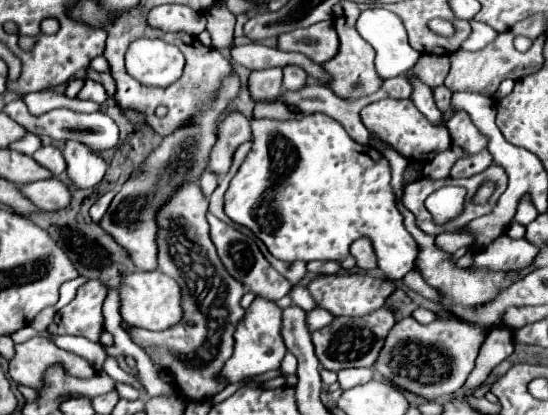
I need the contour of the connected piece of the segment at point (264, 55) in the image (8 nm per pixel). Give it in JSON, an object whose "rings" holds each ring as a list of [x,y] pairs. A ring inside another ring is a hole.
{"rings":[[[246,44],[246,46],[234,46],[230,50],[230,56],[236,64],[246,66],[248,70],[262,70],[262,68],[272,68],[272,66],[288,66],[288,64],[296,64],[302,66],[310,76],[322,80],[322,84],[328,84],[330,78],[326,78],[322,66],[310,62],[304,54],[298,52],[280,52],[274,48],[268,48],[264,44]]]}

